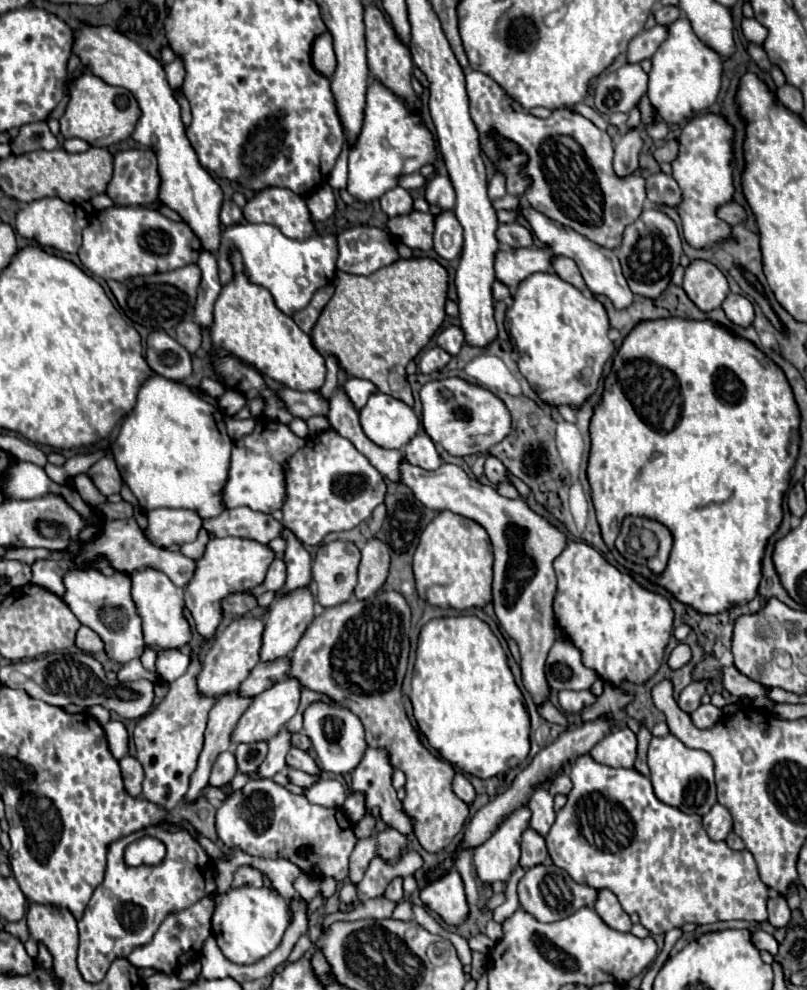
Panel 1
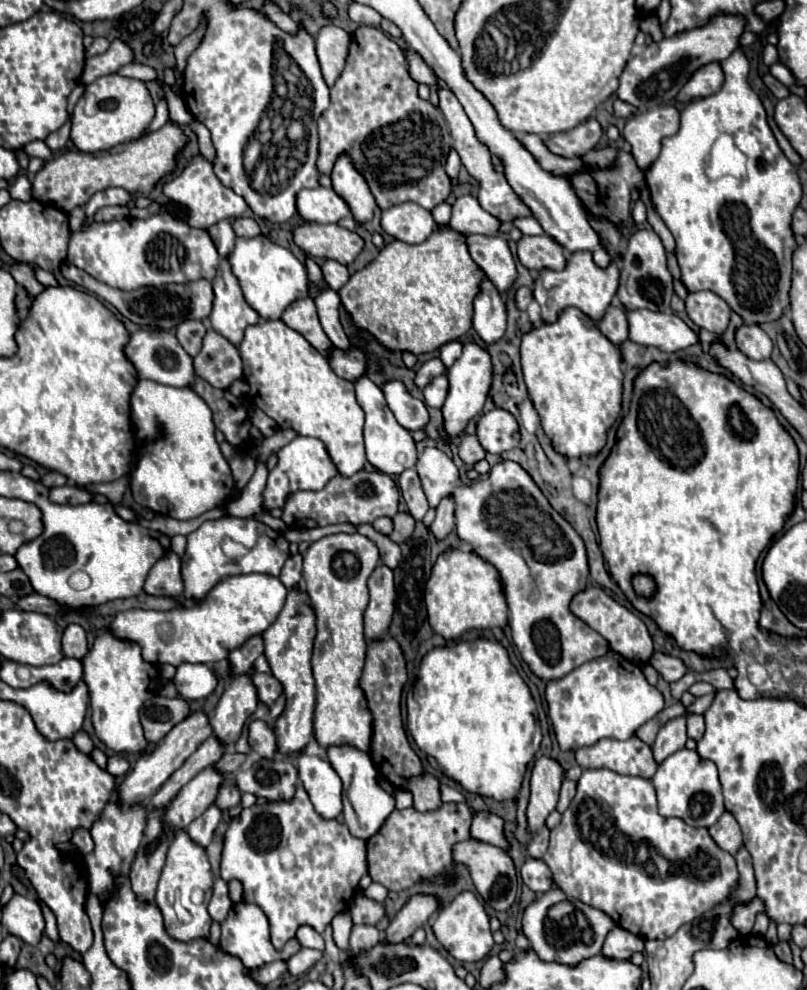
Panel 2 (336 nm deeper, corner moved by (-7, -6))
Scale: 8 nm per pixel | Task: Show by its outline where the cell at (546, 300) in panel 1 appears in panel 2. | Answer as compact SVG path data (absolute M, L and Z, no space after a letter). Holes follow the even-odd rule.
M565 308L555 322L543 322L531 328L521 342L521 366L529 398L541 418L541 426L549 436L553 448L565 458L593 456L605 446L605 432L621 412L621 354L613 342L601 334L597 324L577 308Z

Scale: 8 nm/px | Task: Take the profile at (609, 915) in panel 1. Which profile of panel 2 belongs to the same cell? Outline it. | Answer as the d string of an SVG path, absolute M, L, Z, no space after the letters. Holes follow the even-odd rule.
M615 926L607 934L603 944L603 954L607 958L617 958L617 960L629 960L633 952L641 952L641 950L643 950L643 938L627 932L621 926Z

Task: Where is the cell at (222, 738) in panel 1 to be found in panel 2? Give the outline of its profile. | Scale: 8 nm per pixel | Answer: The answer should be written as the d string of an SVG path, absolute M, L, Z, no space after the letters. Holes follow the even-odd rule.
M175 830L173 840L169 844L169 852L167 852L167 862L165 862L161 878L159 878L157 894L155 894L155 904L159 906L159 910L163 914L165 930L171 938L175 938L179 942L191 942L195 938L207 938L209 936L209 926L213 922L209 912L207 912L207 906L209 906L209 900L211 900L211 888L213 888L213 874L211 874L211 868L209 868L205 848L199 846L187 834L187 830ZM175 892L181 892L183 908L187 908L193 916L193 920L189 924L179 922L177 916L175 916L175 910L173 910Z

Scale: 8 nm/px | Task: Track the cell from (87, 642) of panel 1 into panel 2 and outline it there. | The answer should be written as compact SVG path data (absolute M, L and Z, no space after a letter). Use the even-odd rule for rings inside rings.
M69 624L63 632L63 650L69 658L81 660L87 654L85 630L79 624Z

